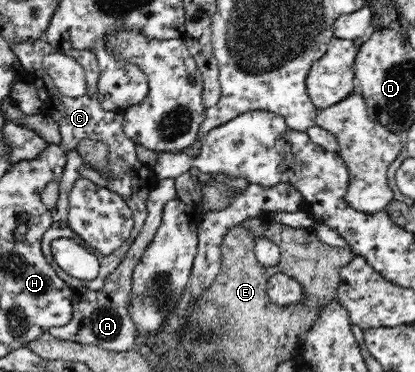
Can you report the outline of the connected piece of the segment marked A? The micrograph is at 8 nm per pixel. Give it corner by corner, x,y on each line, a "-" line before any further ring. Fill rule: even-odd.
174,179
160,180
157,187
149,192
147,197
147,210
149,210
149,217
145,219
145,225
141,229
141,233
137,235
137,239
133,241
129,251
124,256
120,265
113,271
105,283
101,291
91,291
86,287
80,287
73,290
72,306
73,317
68,324
62,325
63,327
55,327
50,330
50,335
59,340
71,341
74,343
97,346
109,351
129,351
136,348
135,338
138,337
135,322
131,319
128,312
128,307
131,299
132,276
135,267
141,262
143,252
157,229
161,226
163,219
163,207
165,203
171,199
177,198
175,192

